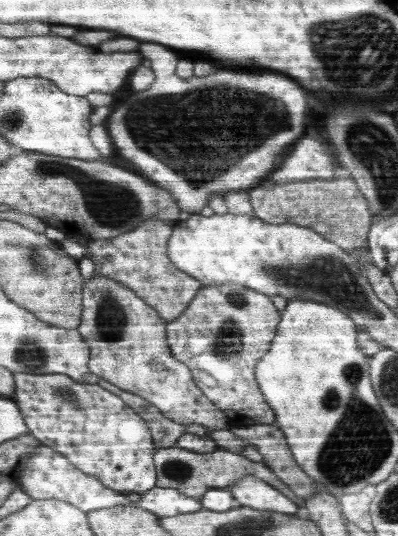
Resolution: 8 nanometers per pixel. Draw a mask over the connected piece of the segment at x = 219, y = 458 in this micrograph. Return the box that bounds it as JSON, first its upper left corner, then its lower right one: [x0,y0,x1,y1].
[154,446,304,508]

